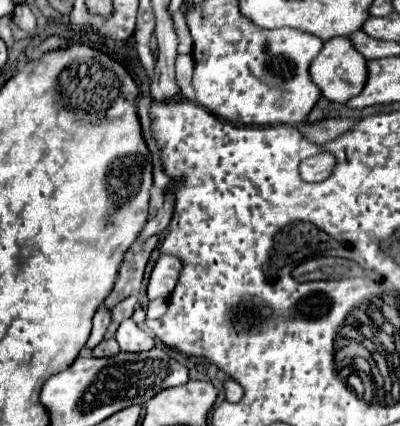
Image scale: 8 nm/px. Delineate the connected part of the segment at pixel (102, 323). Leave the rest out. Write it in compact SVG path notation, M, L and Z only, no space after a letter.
M100 305L98 313L94 315L94 327L92 327L92 333L90 333L90 339L86 343L88 349L94 349L102 339L104 339L104 333L110 325L110 311L104 309L104 305Z

